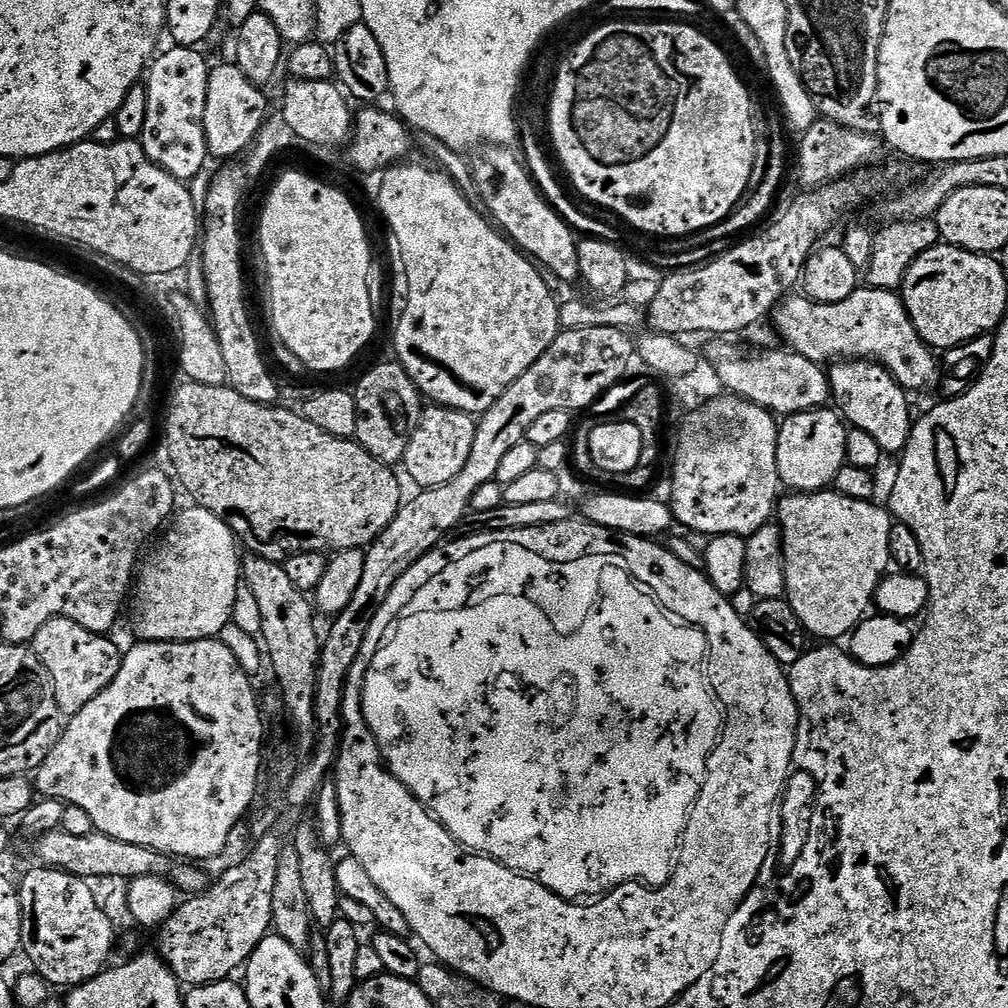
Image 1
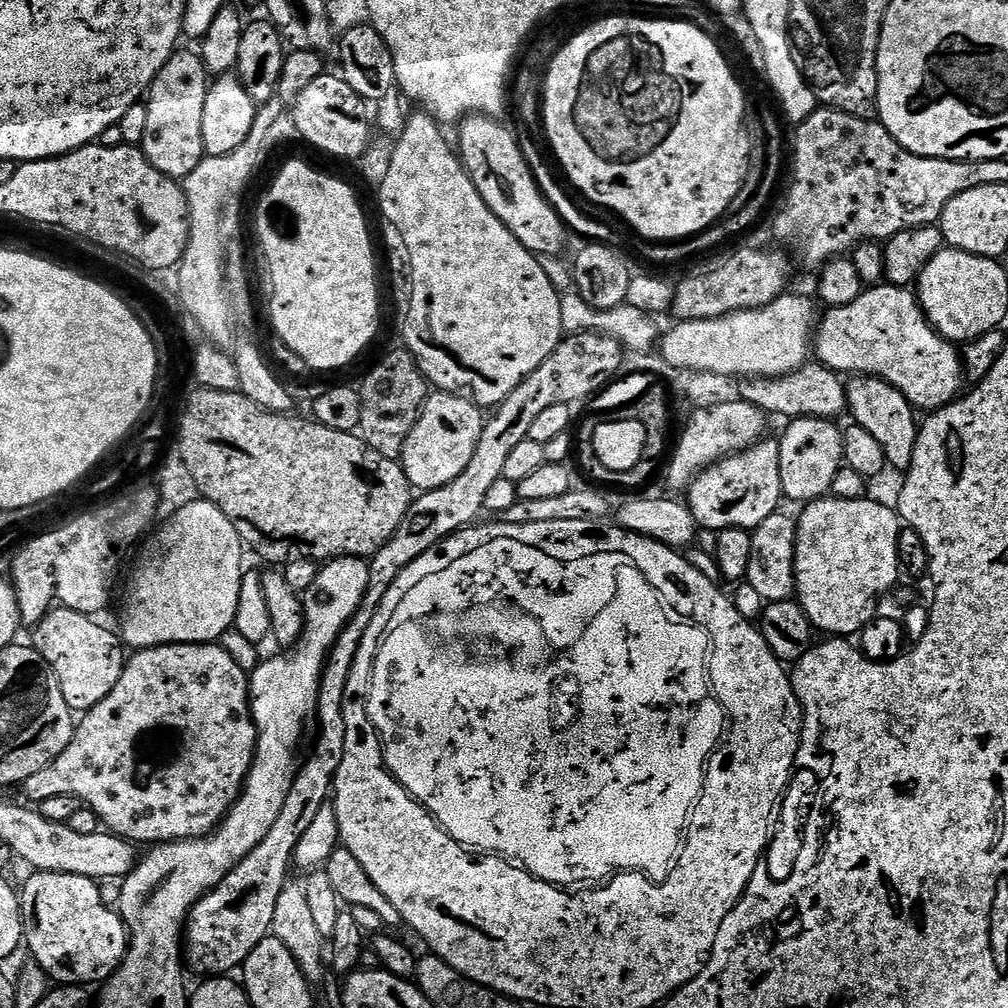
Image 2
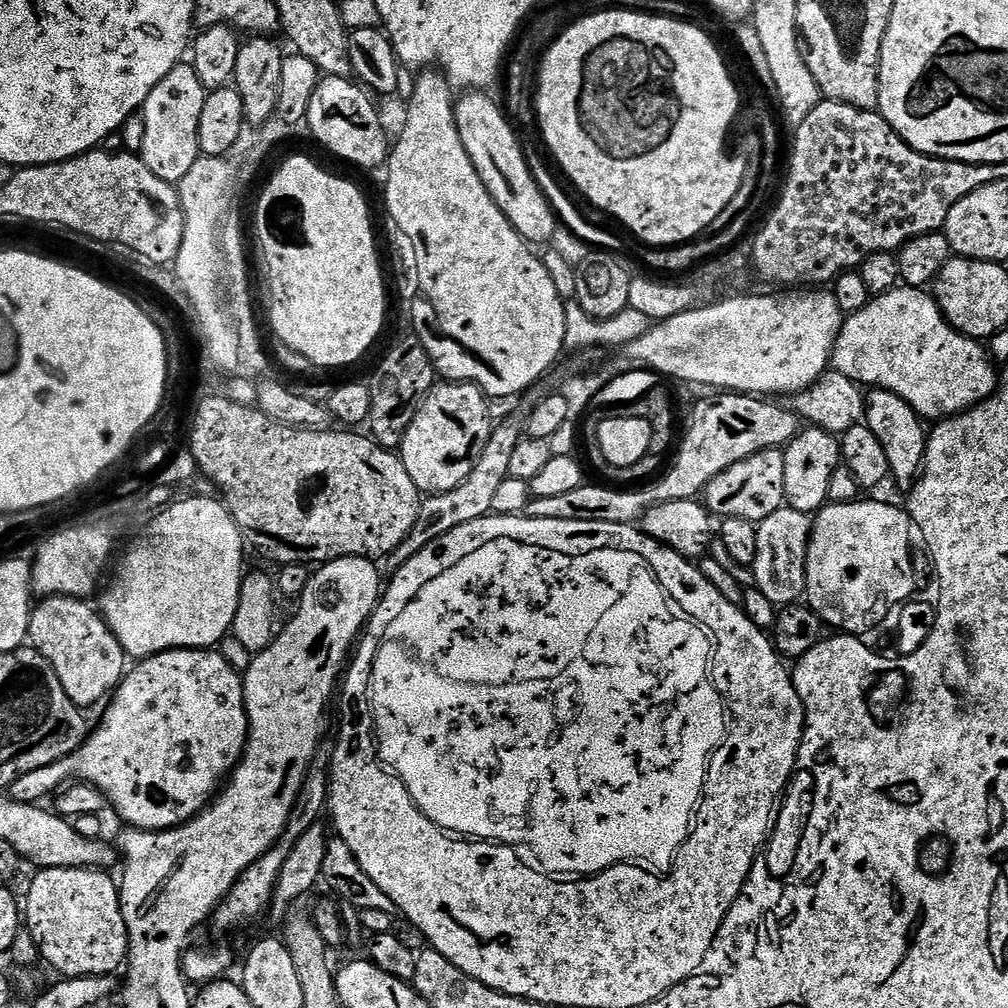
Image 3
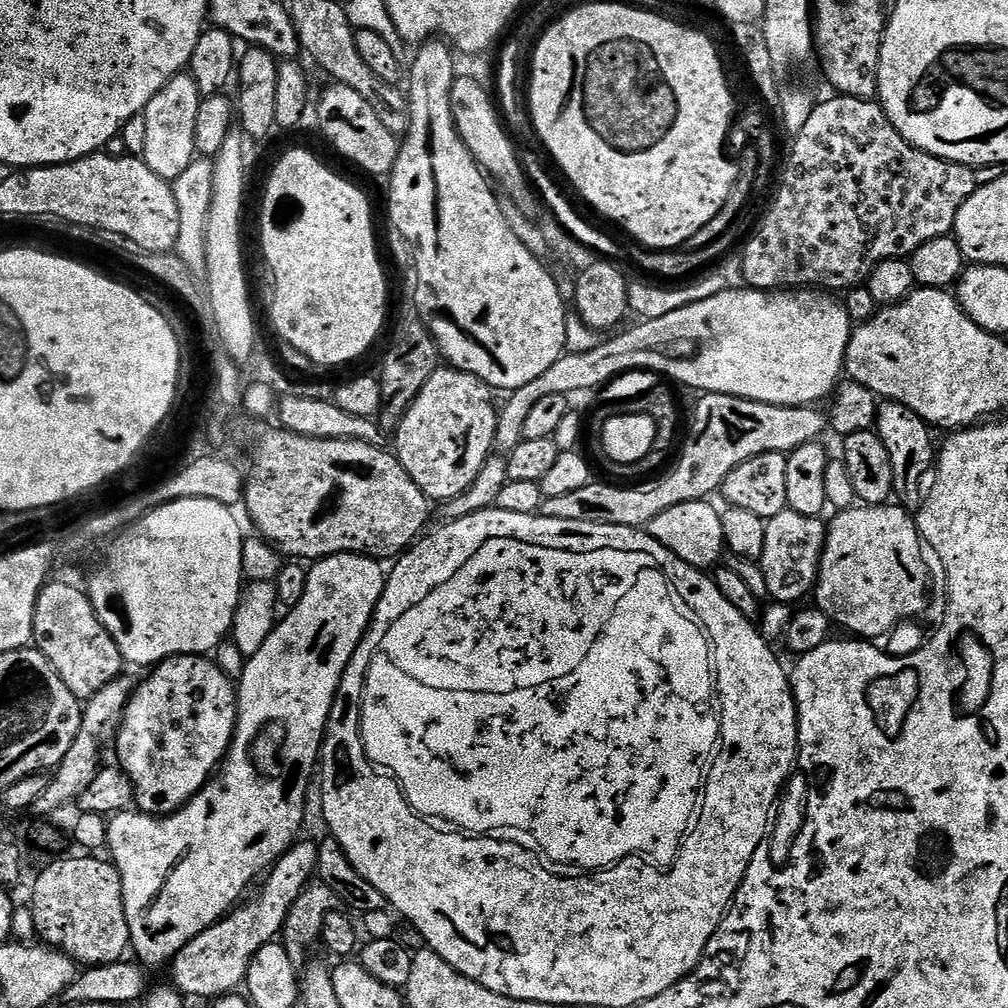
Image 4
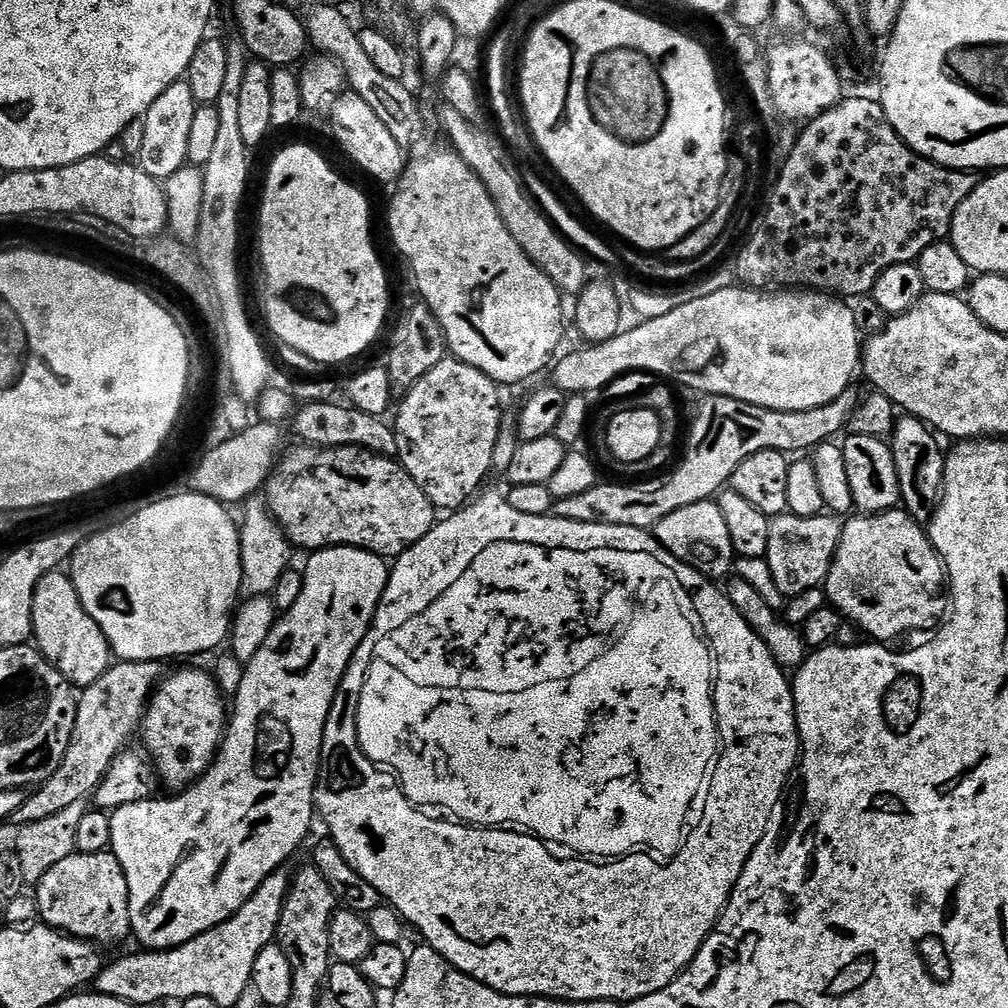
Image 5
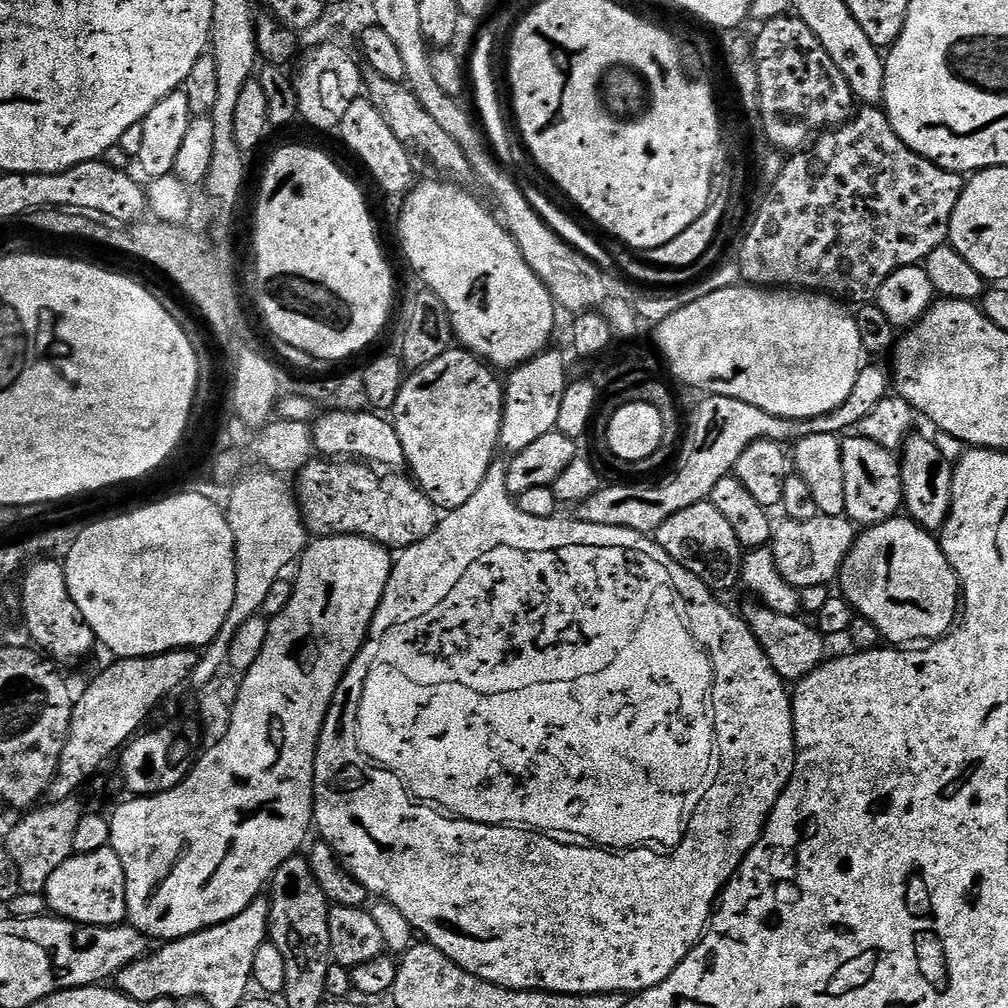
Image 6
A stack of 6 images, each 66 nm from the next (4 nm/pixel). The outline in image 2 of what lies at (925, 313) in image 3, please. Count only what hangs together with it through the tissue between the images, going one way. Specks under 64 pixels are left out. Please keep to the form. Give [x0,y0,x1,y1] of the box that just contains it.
[814,282,966,414]

